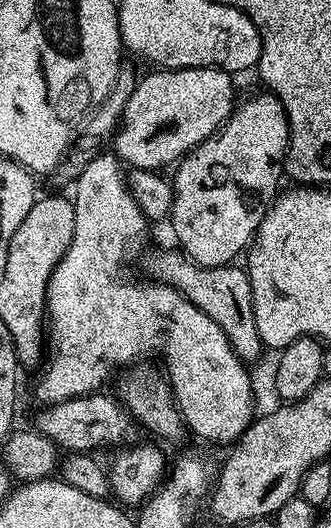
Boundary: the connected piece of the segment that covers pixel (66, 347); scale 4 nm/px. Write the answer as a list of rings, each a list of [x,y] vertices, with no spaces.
[[[101,151],[94,155],[87,167],[83,167],[72,186],[75,235],[71,235],[71,247],[67,247],[63,259],[59,259],[47,287],[47,356],[40,370],[41,378],[37,381],[37,397],[42,406],[47,406],[98,392],[104,386],[101,384],[120,365],[132,366],[133,357],[141,357],[152,349],[161,349],[165,356],[163,373],[186,430],[205,441],[232,446],[255,420],[250,370],[237,357],[228,335],[219,324],[179,291],[149,279],[125,281],[125,253],[140,251],[147,226],[146,217],[132,197],[126,178],[121,158],[112,151]]]

